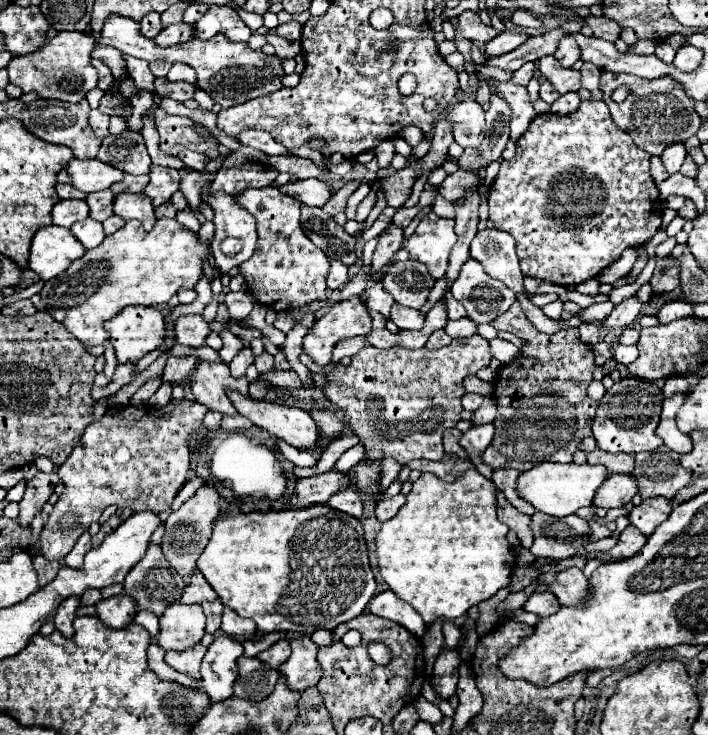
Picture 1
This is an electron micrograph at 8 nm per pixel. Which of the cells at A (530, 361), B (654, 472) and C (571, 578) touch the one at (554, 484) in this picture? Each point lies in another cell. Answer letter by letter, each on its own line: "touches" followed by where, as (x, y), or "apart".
A: touches (547, 461)
B: apart
C: apart

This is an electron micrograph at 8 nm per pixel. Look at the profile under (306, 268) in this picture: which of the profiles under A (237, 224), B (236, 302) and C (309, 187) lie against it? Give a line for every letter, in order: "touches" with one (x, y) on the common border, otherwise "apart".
A: touches (256, 227)
B: touches (251, 293)
C: touches (290, 195)

